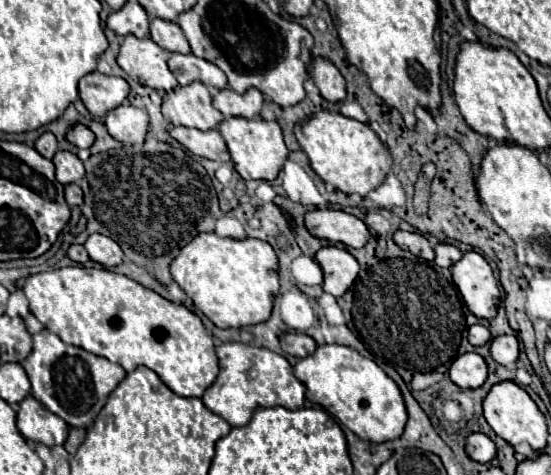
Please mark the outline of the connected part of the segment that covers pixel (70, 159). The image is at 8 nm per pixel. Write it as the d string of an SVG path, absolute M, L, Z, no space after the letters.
M59 150L53 156L53 164L55 164L55 176L57 176L57 180L61 184L71 184L71 182L77 182L77 180L81 180L85 176L83 162L73 152Z

